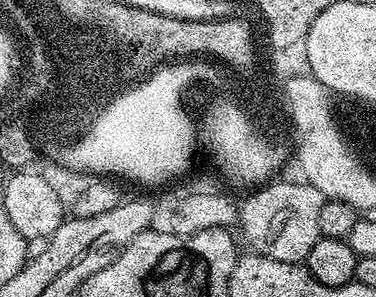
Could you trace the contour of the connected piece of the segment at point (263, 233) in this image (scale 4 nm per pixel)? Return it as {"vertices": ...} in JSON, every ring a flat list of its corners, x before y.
{"vertices":[[273,181,265,187,253,190,243,196,244,204,240,207,240,235,248,242,247,250,257,255,265,255,274,261,303,264,310,249,322,237,318,229,318,212,322,210,325,197,314,185,305,181,298,183,280,183]]}

